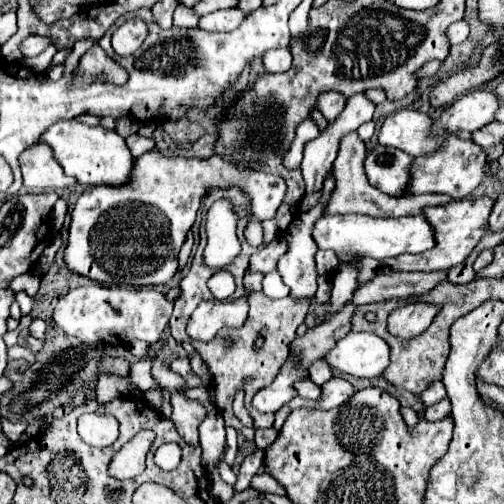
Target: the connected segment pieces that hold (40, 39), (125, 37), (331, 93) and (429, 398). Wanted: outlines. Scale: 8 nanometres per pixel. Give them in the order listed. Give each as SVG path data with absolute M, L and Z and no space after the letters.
M28 36L20 44L20 50L22 50L22 56L24 58L32 58L32 56L40 54L48 44L52 44L52 40L48 36Z
M132 18L124 22L120 28L116 28L116 32L112 34L112 48L120 56L130 56L142 46L146 36L148 24L142 18Z
M328 90L328 92L322 92L322 94L318 96L316 104L318 104L320 112L324 114L324 118L326 118L328 122L332 122L332 120L344 110L346 98L344 98L340 92L336 92L336 90Z
M442 380L438 382L432 382L424 392L422 392L422 400L424 400L424 406L430 406L438 400L442 400L446 396L446 386L442 384Z

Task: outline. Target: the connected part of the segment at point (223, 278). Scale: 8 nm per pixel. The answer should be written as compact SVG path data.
M218 270L210 276L208 280L208 288L214 294L216 300L228 300L234 294L234 276L226 270Z

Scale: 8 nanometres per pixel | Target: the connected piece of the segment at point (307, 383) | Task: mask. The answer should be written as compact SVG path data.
M310 376L294 382L294 390L298 392L300 398L306 398L306 400L316 400L316 398L320 398L320 392L322 392L320 386L310 380Z

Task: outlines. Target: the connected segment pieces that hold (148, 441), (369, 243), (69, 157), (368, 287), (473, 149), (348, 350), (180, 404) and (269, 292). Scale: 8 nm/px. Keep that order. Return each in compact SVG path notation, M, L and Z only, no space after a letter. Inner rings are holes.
M142 430L132 440L128 440L110 462L110 476L116 480L136 478L146 470L146 454L154 442L152 430Z
M344 214L344 216L322 216L314 230L312 238L322 250L334 250L338 256L342 252L354 252L358 256L370 256L376 260L392 258L398 254L420 254L436 246L432 224L420 216L402 216L402 218L374 218L366 214Z
M74 120L56 122L52 130L46 130L44 142L48 142L56 154L56 160L66 170L68 176L76 176L76 180L84 186L110 186L122 188L130 184L130 176L134 170L134 156L128 150L124 138L116 130L106 130L102 126L86 126Z
M378 272L372 280L366 284L358 286L352 294L350 304L360 306L360 304L372 304L372 302L384 302L388 298L408 298L412 294L424 294L440 282L440 278L446 278L446 272Z
M448 136L446 146L442 146L442 150L438 150L436 154L414 158L410 194L432 194L434 192L434 194L448 194L454 200L466 198L486 178L486 164L488 164L486 152L480 146L476 146L472 140Z
M350 332L340 338L340 342L324 360L344 374L376 378L390 364L390 346L376 334Z
M172 390L170 404L172 404L172 416L170 416L170 420L174 422L178 434L186 440L186 444L198 446L198 444L200 444L198 426L200 426L200 422L206 418L206 410L202 408L200 402L188 400L188 398L186 398L182 392L178 392L178 390Z
M270 272L270 274L266 274L262 284L264 284L262 292L264 292L268 298L286 298L286 296L290 294L288 286L282 282L282 278L280 278L278 272Z

